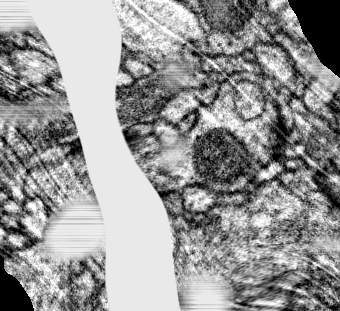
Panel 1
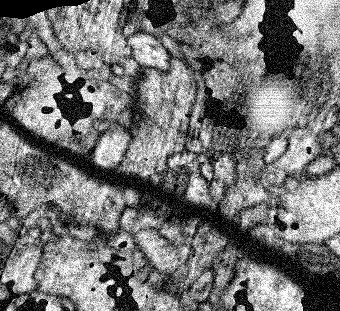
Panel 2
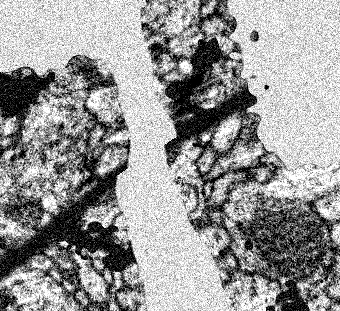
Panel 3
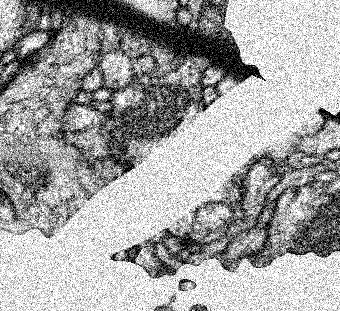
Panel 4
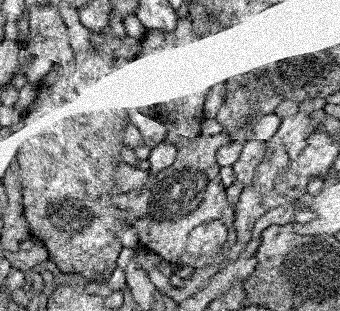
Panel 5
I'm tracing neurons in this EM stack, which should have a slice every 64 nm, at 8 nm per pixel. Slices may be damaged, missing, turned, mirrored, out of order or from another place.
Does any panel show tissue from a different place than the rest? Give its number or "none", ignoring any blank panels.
none

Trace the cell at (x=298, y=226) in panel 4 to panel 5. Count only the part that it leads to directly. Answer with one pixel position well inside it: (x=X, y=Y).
(x=304, y=275)

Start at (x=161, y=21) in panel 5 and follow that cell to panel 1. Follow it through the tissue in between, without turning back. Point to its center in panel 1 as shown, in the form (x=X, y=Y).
(x=34, y=219)

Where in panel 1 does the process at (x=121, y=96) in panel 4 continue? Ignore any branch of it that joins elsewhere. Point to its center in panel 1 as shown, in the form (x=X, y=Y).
(x=196, y=198)

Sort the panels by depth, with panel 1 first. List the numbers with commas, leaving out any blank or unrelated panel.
1, 3, 2, 5, 4

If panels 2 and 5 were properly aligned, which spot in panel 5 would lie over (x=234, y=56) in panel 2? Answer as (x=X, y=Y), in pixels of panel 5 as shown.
(x=231, y=11)

